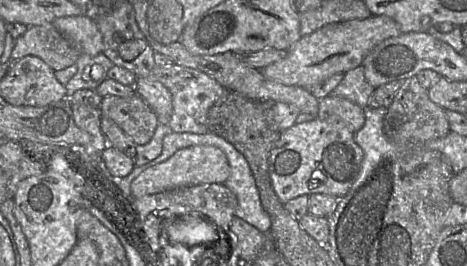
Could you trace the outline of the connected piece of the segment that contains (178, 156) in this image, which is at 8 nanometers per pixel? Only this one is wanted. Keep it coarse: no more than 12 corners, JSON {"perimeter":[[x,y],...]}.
{"perimeter":[[211,145],[178,150],[131,183],[132,198],[230,176]]}

